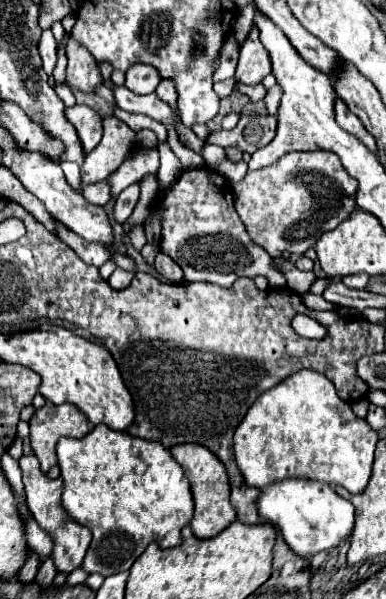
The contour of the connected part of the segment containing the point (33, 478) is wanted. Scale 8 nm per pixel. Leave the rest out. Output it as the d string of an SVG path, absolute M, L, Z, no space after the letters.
M31 454L31 456L21 456L19 458L19 466L23 470L23 484L25 484L25 494L27 494L27 506L29 506L29 512L35 516L37 524L51 532L53 534L53 564L57 568L57 572L63 572L63 574L71 574L73 570L77 570L83 562L83 556L89 548L89 542L91 542L91 532L89 528L85 526L79 526L75 524L71 518L67 518L67 512L63 510L61 506L61 490L63 490L63 482L57 478L57 480L51 480L47 478L41 468L39 468L39 460Z

